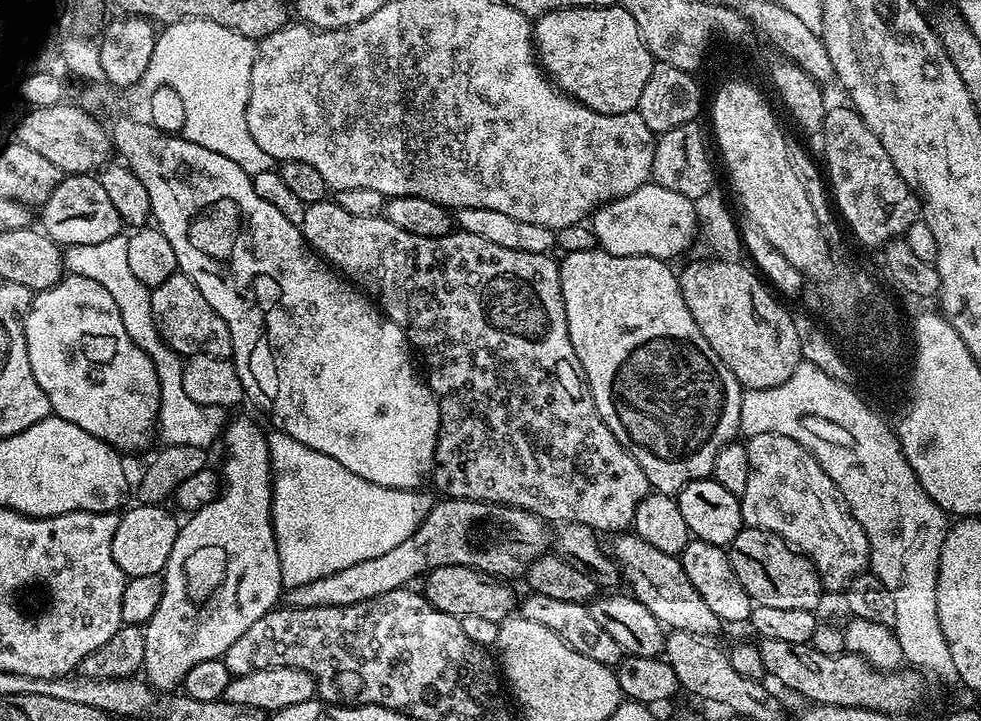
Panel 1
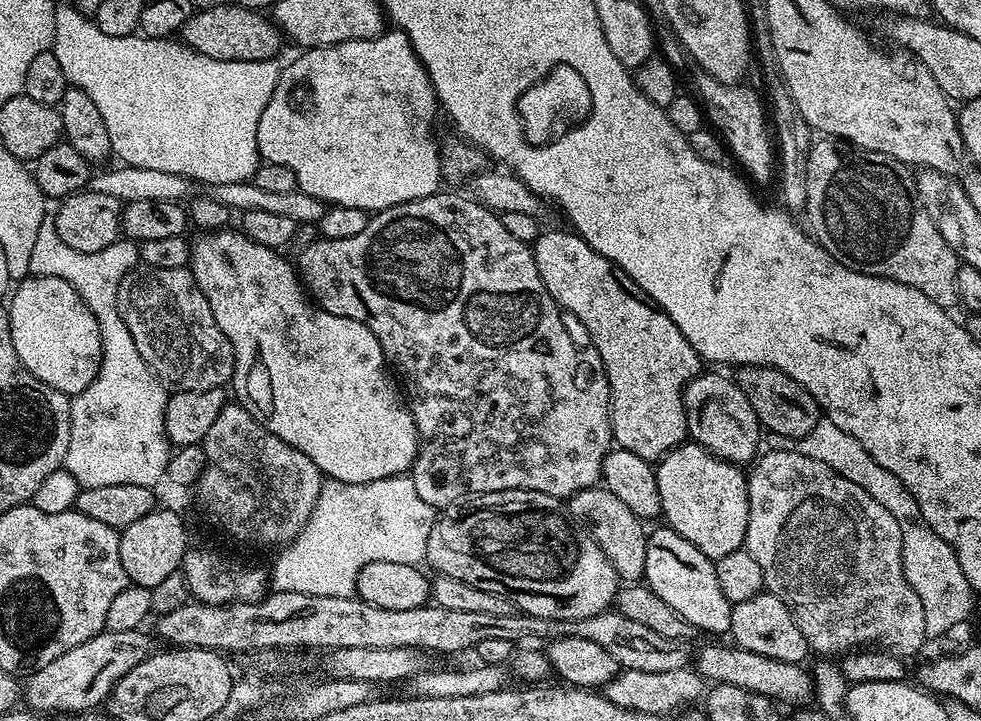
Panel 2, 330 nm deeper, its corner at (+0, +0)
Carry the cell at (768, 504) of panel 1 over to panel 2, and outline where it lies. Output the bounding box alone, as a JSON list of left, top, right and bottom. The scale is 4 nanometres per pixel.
[744,450,929,658]

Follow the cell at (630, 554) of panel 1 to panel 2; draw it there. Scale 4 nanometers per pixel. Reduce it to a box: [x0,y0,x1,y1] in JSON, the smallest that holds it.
[566,486,648,582]

